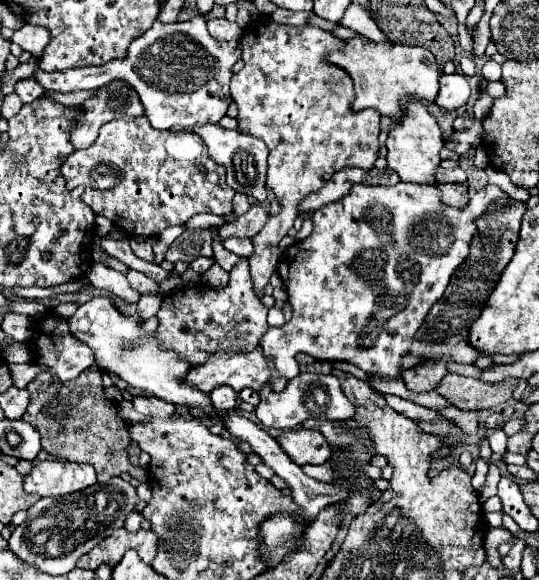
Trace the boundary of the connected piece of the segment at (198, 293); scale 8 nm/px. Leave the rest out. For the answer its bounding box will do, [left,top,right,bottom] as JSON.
[159,258,267,364]

